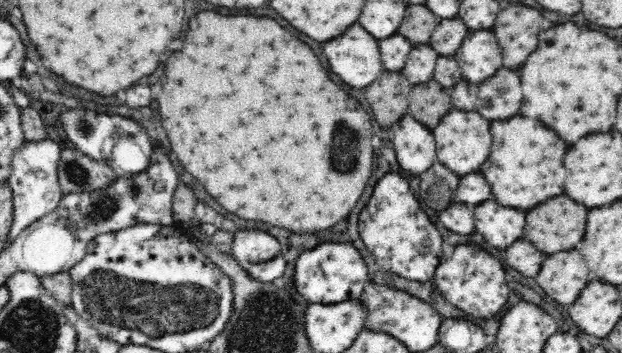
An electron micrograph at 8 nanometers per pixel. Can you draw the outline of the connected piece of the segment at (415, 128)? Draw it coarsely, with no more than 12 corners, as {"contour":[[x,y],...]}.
{"contour":[[409,113],[388,130],[412,174],[436,160],[435,136]]}

